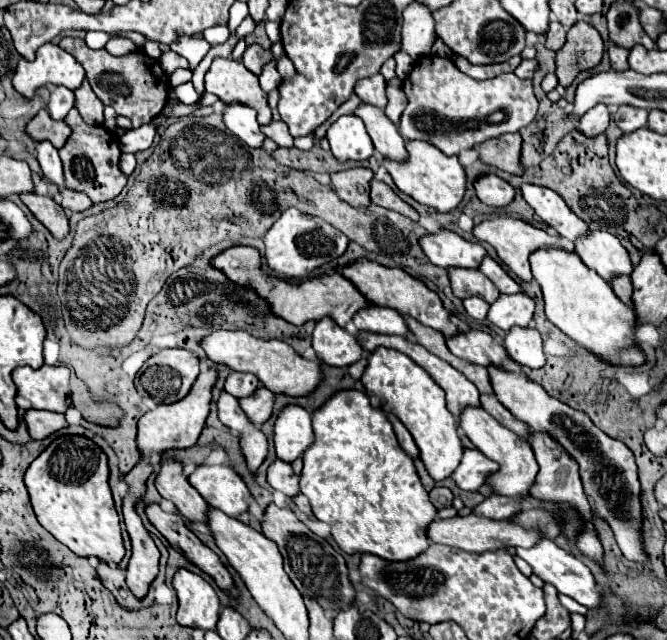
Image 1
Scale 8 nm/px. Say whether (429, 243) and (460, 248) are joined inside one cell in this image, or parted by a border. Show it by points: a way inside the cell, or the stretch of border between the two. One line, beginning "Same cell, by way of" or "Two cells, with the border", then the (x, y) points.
Same cell, by way of (435, 238)

